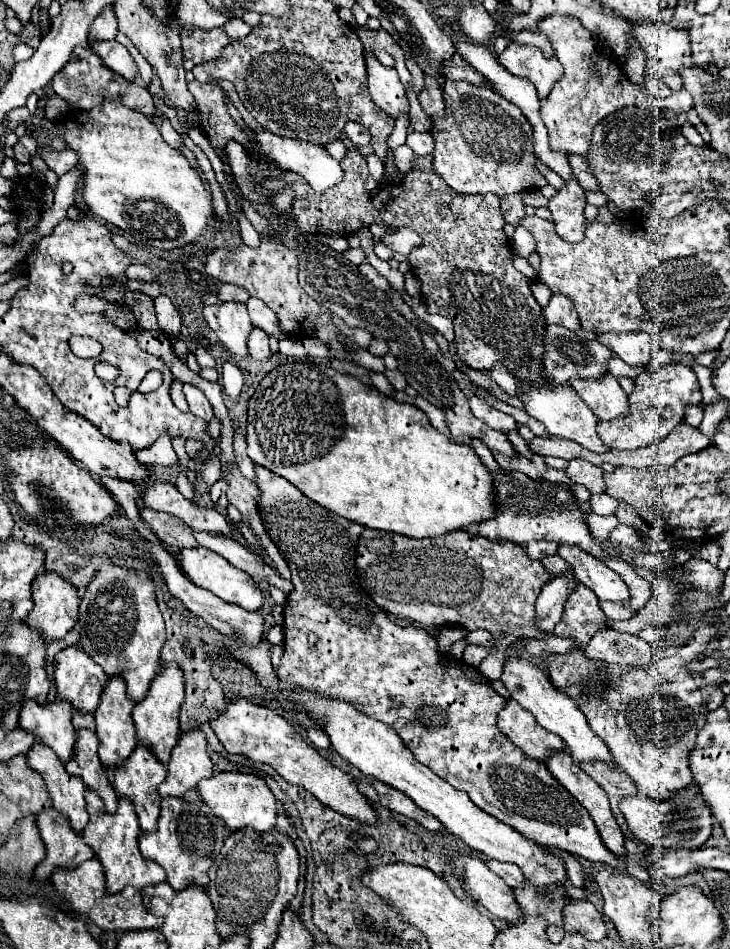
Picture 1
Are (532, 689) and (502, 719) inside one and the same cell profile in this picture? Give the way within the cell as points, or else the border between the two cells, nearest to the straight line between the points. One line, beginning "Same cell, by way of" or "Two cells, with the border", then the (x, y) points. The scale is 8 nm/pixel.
Two cells, with the border (510, 699), (518, 702), (525, 710), (529, 710), (535, 717), (535, 720), (545, 730), (560, 736), (565, 743), (565, 748)

